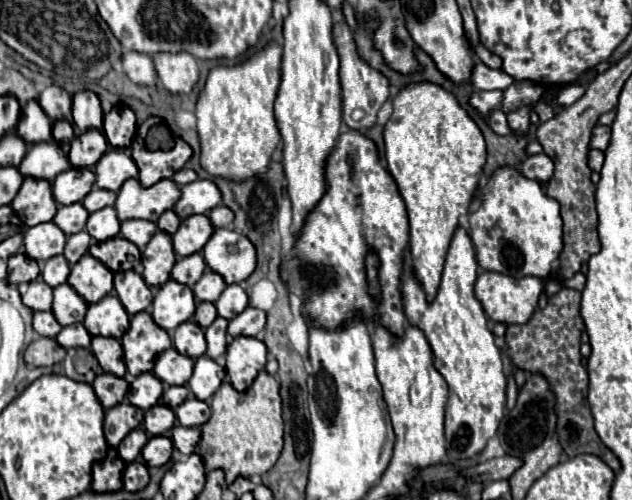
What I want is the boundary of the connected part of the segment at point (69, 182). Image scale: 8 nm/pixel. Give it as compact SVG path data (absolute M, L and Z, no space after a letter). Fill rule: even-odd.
M69 168L67 172L61 172L53 182L53 194L59 204L75 204L81 202L95 184L95 172L89 168Z

